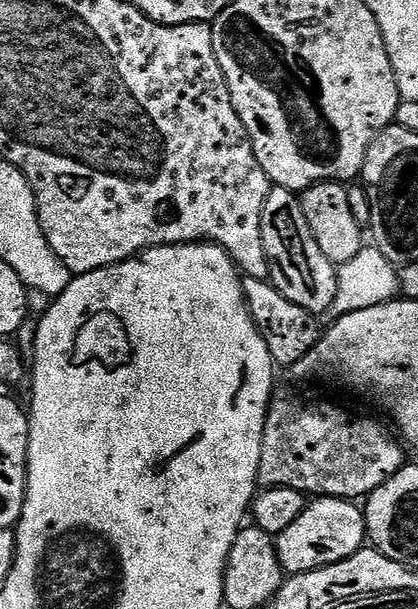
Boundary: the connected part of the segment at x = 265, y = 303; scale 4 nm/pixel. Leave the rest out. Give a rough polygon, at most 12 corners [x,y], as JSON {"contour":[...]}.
{"contour":[[243,276],[243,296],[276,365],[319,340],[316,313],[270,280]]}

